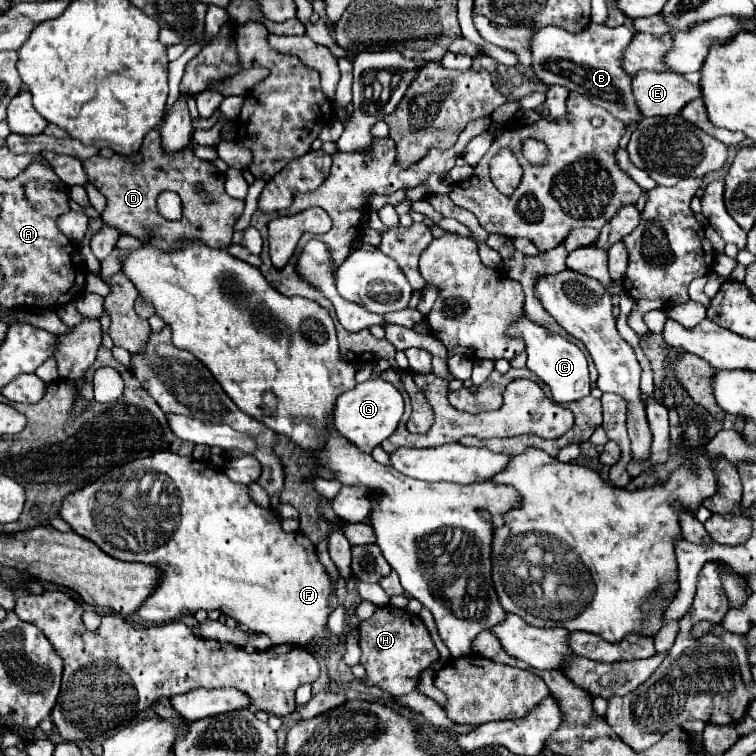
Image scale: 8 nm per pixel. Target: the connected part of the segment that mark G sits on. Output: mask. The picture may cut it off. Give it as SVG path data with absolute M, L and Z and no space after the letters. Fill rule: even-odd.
M367 379L355 385L351 391L345 391L333 411L335 431L345 437L349 443L359 447L363 453L371 453L377 445L381 445L399 425L403 415L403 397L401 393L383 379Z

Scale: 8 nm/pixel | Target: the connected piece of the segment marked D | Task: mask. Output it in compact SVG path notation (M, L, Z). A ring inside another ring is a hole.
M153 129L141 147L141 163L133 163L123 155L103 159L99 155L85 159L83 167L91 185L95 185L107 199L107 207L101 219L113 227L119 227L125 235L133 235L143 243L153 243L157 249L173 251L181 241L201 241L213 249L225 249L231 245L233 225L243 213L243 201L225 193L223 185L215 185L215 167L209 161L201 161L193 155L195 143L175 155L161 151L159 131ZM163 191L175 191L181 197L181 219L169 221L157 211L157 195Z

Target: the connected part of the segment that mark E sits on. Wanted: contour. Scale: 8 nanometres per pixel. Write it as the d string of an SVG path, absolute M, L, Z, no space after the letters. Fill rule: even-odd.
M639 71L633 75L633 95L645 117L679 115L685 103L701 97L701 87L671 71Z

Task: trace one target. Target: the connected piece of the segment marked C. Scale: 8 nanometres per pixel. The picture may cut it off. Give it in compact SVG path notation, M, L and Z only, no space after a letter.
M525 315L519 321L515 321L513 325L509 325L509 329L505 333L507 333L507 337L519 337L525 343L527 369L551 387L553 401L569 403L569 401L577 401L585 395L590 395L591 380L589 369L587 369L587 359L575 343L569 343L561 335L551 333L549 329L529 321L529 317L525 317Z

